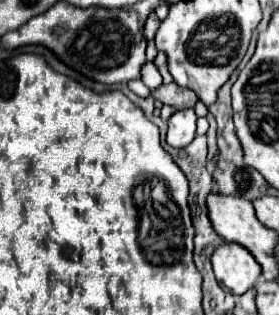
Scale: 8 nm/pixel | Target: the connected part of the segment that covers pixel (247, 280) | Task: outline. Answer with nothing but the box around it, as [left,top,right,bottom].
[212,243,260,295]

